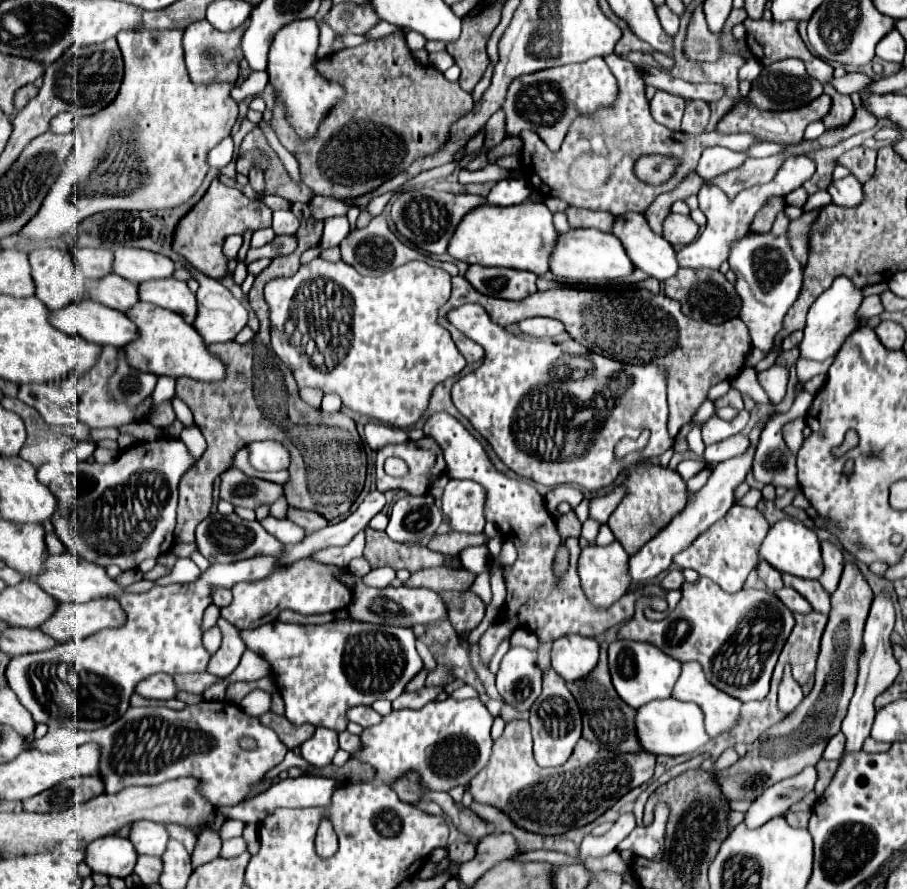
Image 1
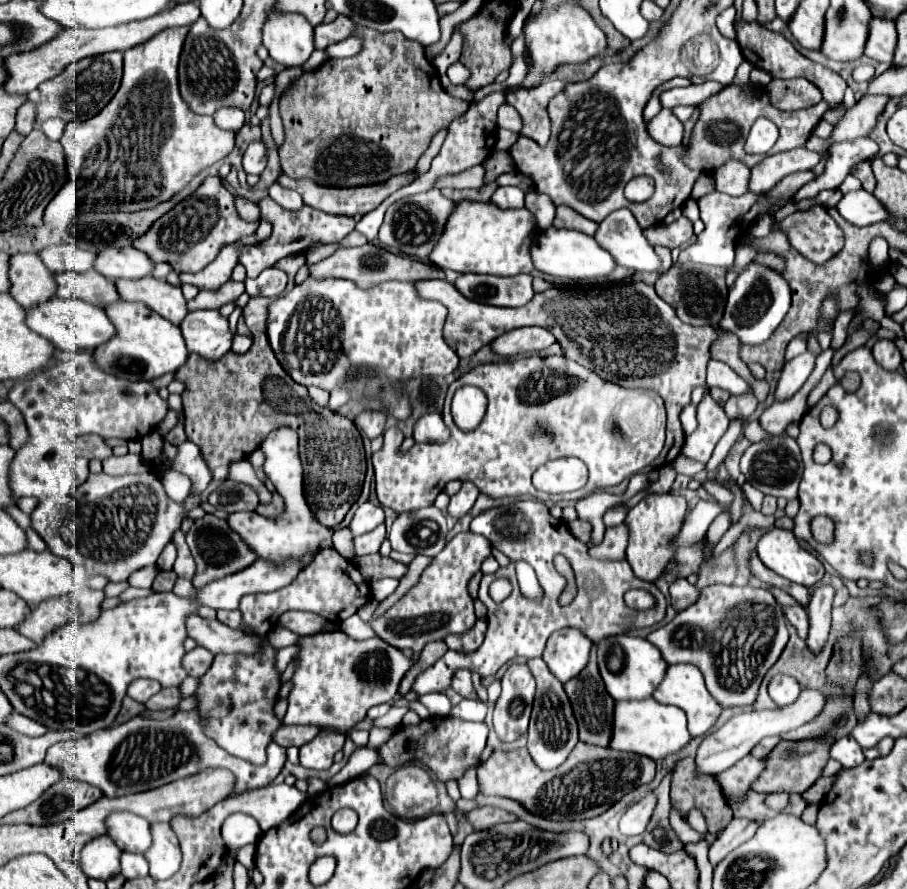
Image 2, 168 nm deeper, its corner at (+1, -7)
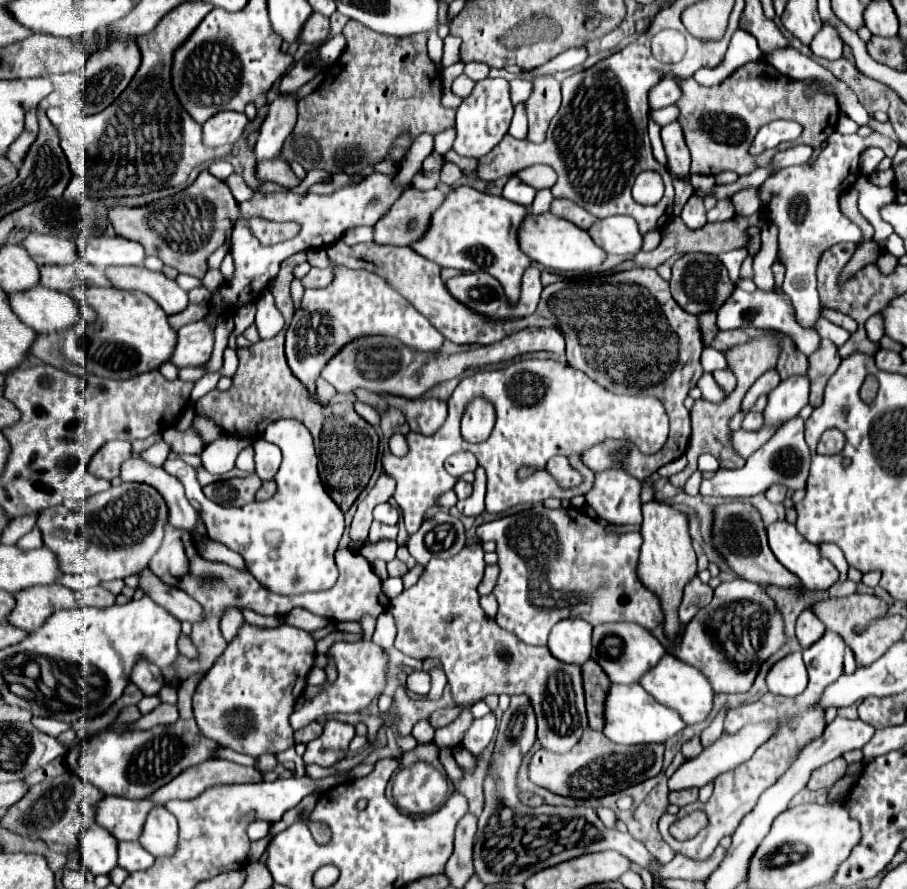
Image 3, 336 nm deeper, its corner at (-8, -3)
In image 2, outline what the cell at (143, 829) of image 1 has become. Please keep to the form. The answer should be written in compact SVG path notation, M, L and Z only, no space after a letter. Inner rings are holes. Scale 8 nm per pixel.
M114 812L106 818L106 828L114 844L124 852L144 852L150 838L150 824L142 820L142 816L134 816L132 812Z

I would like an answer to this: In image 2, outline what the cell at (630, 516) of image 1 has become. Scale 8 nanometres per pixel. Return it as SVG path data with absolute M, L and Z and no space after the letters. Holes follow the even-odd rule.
M652 494L638 502L626 516L626 524L630 528L630 542L626 548L626 560L632 566L632 572L646 582L656 582L666 566L674 558L674 550L670 548L670 540L678 536L678 528L682 528L682 520L686 516L686 500L674 494Z

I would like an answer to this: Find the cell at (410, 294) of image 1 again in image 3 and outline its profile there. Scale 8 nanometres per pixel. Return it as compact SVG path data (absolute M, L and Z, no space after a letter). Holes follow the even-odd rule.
M337 268L335 280L321 290L305 290L301 304L295 308L293 320L285 336L285 356L291 372L313 392L315 380L321 376L329 360L349 342L367 336L391 336L417 352L437 354L445 342L443 334L415 310L385 278L367 272Z

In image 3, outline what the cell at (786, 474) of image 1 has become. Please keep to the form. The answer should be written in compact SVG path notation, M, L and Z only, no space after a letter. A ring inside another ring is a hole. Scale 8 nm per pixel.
M793 418L793 420L785 422L767 444L763 444L757 452L753 452L747 458L743 468L739 468L739 470L719 468L711 480L703 480L701 494L703 496L723 496L723 498L747 498L747 496L761 494L775 484L781 484L789 490L801 490L801 488L805 488L809 466L811 466L811 450L803 438L803 420Z

